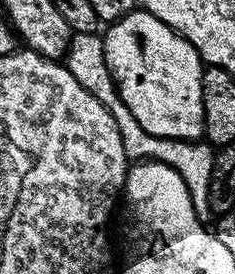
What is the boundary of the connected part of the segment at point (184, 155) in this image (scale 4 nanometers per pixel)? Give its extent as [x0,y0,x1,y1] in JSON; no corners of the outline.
[64,34,215,219]

